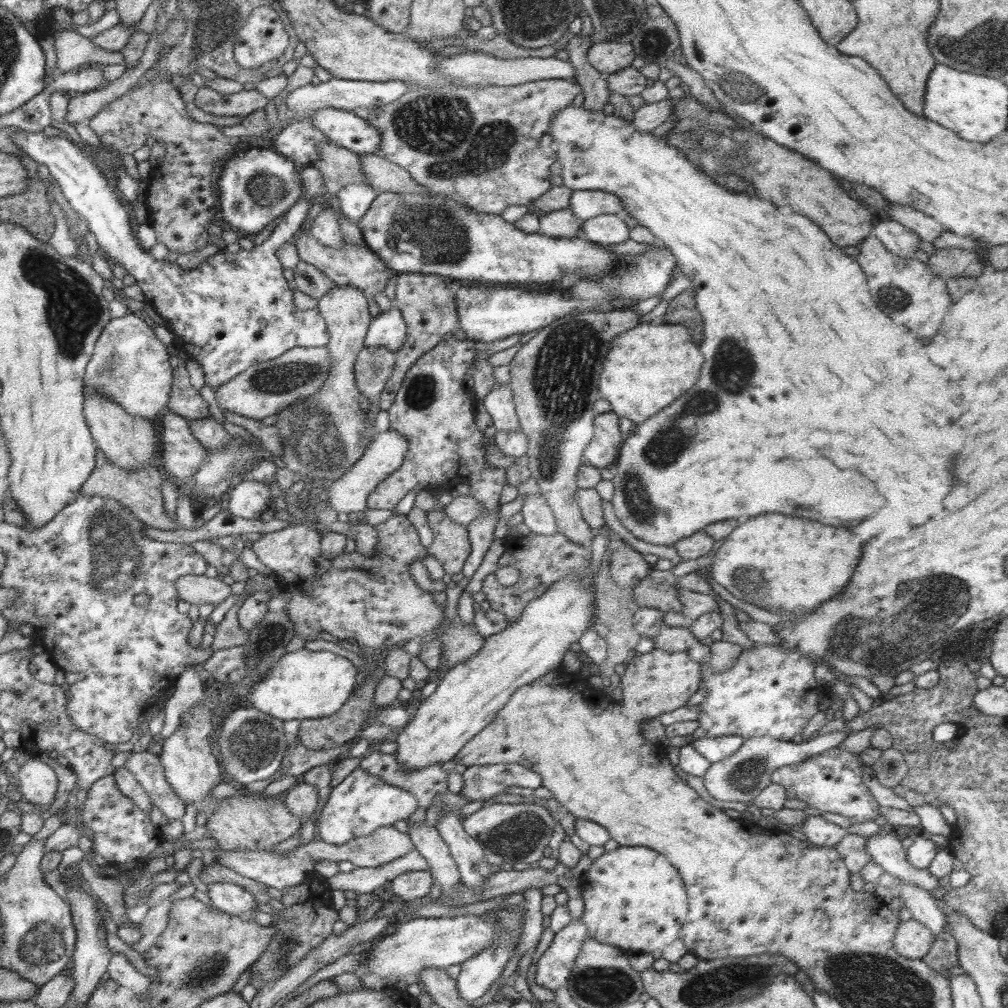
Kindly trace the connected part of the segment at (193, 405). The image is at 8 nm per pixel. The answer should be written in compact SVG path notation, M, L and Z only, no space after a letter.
M182 361L173 368L173 373L174 386L171 388L167 410L187 418L189 421L210 418L210 405L200 395L200 391L196 391L190 383L188 371Z

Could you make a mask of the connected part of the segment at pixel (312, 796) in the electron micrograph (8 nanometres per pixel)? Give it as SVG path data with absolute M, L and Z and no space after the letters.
M297 782L292 789L287 790L284 804L293 816L304 822L315 816L318 800L320 797L316 785Z

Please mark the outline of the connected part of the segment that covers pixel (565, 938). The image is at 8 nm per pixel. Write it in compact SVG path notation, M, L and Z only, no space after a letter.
M573 918L568 925L555 933L550 946L538 960L535 982L552 992L564 987L570 970L582 953L584 938L589 936L587 926L581 918Z

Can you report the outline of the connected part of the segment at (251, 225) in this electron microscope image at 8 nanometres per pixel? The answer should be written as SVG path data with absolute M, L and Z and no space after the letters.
M266 146L238 150L222 164L218 181L219 202L226 224L240 235L254 237L274 220L288 213L304 194L300 168L290 159Z

